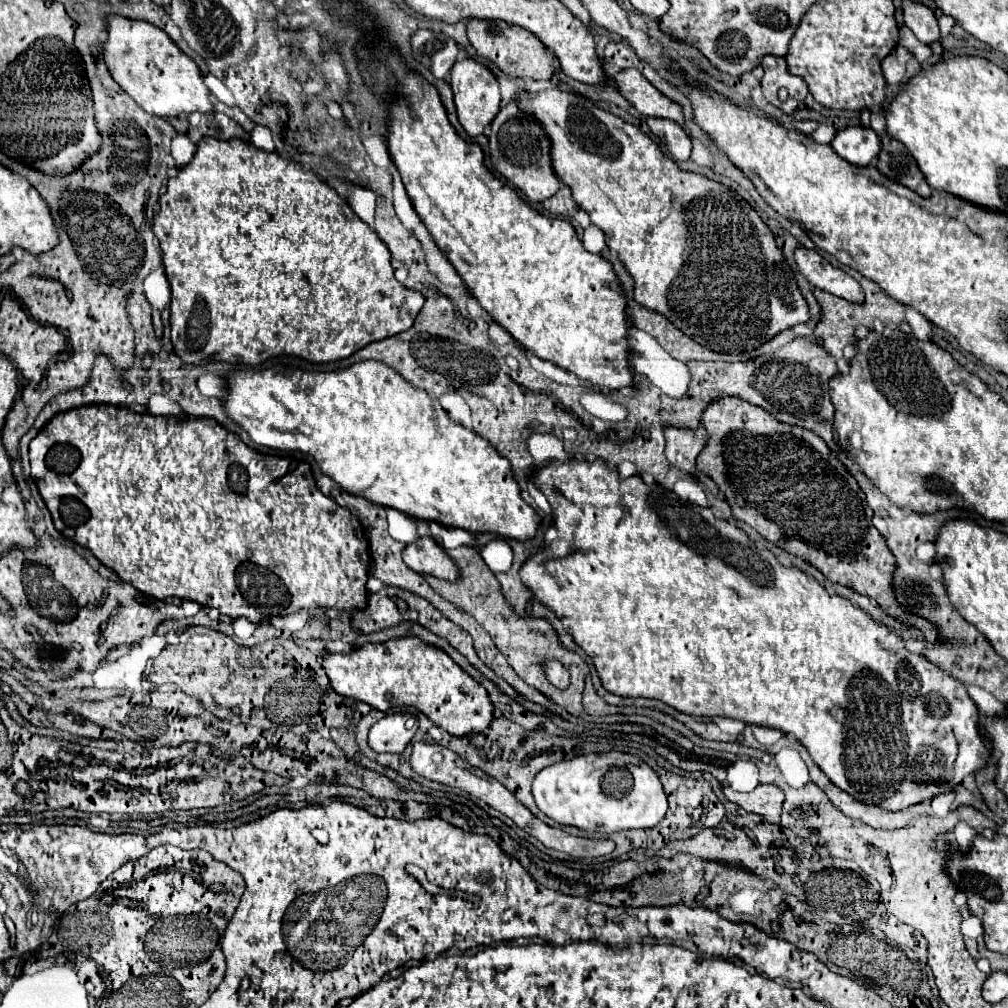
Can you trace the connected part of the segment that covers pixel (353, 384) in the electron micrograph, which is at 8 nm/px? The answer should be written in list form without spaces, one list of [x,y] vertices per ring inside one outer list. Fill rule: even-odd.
[[[361,361],[361,363],[353,363],[347,369],[337,369],[337,371],[329,371],[329,373],[305,371],[305,369],[295,369],[295,373],[287,373],[287,367],[271,367],[265,371],[229,371],[225,375],[225,395],[221,397],[221,405],[227,413],[227,417],[233,419],[237,425],[241,425],[257,445],[265,445],[265,447],[281,449],[281,451],[297,449],[297,451],[313,455],[315,461],[319,463],[321,471],[325,475],[329,475],[341,489],[349,491],[353,495],[361,495],[361,497],[369,499],[371,503],[377,503],[383,507],[393,507],[393,509],[399,509],[401,513],[407,513],[407,515],[413,515],[413,517],[419,517],[425,521],[437,521],[437,523],[449,525],[449,527],[459,527],[459,529],[465,529],[471,533],[491,531],[491,533],[499,533],[503,537],[513,537],[513,539],[521,539],[521,541],[533,537],[537,531],[537,525],[541,521],[539,515],[535,513],[535,509],[521,499],[519,485],[515,483],[515,479],[511,475],[511,465],[505,457],[501,457],[483,437],[479,437],[471,429],[451,421],[437,399],[433,401],[423,389],[409,385],[395,369],[389,369],[387,365],[381,365],[379,361]]]

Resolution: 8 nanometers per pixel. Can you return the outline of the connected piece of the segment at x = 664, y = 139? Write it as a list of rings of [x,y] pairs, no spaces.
[[[647,119],[649,129],[661,139],[661,143],[667,147],[667,151],[673,155],[675,161],[687,161],[691,157],[691,139],[689,135],[669,119]]]

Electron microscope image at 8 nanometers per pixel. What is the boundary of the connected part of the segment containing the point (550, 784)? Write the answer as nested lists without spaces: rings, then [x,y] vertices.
[[[609,751],[603,755],[589,753],[589,755],[581,755],[581,757],[545,767],[543,771],[537,773],[533,781],[533,797],[537,807],[553,821],[561,825],[575,825],[589,833],[613,833],[613,831],[625,831],[625,829],[653,827],[665,817],[665,811],[667,811],[667,795],[663,791],[663,785],[657,773],[643,759],[629,753],[621,753],[621,751]]]

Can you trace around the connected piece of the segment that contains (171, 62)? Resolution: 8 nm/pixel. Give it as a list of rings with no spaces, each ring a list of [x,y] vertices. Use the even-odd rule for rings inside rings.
[[[107,17],[107,39],[103,41],[103,61],[121,89],[133,97],[139,107],[157,117],[179,117],[189,113],[211,113],[211,93],[203,83],[199,67],[191,61],[171,37],[149,25],[149,21],[131,21],[127,17]]]

